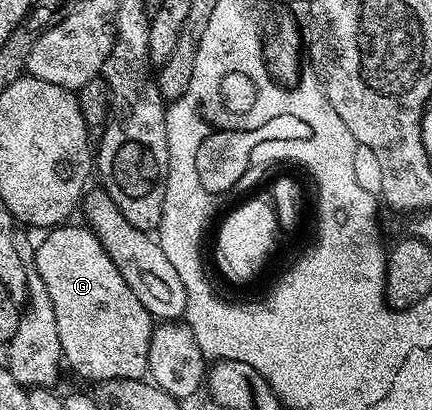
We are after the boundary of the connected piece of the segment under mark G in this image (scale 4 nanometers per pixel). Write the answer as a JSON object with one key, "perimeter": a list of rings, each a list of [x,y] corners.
{"perimeter":[[[65,224],[49,229],[45,233],[48,235],[39,239],[35,247],[37,272],[46,284],[46,291],[53,304],[63,361],[67,369],[69,366],[78,377],[85,378],[89,384],[129,377],[133,373],[132,365],[136,358],[132,355],[132,338],[128,335],[128,326],[140,326],[140,354],[147,356],[154,325],[152,313],[144,307],[142,300],[138,300],[138,296],[134,296],[134,292],[130,292],[130,284],[126,284],[126,280],[122,280],[122,272],[114,268],[114,260],[110,260],[98,236],[94,236],[94,232],[87,225],[72,225]]]}

